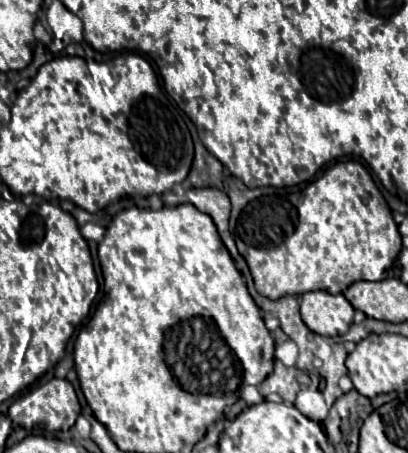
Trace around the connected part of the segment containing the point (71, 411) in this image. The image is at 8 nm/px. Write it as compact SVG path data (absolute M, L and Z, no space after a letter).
M52 378L50 382L20 394L14 400L14 404L10 406L8 414L10 414L10 420L14 422L14 426L22 426L26 430L32 430L34 426L44 426L50 432L58 432L58 430L68 430L74 426L74 422L80 414L80 404L78 404L76 392L68 380Z

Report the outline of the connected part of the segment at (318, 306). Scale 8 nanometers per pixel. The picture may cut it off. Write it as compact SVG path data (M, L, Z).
M324 290L306 292L300 298L300 312L304 324L322 336L346 334L354 318L354 308L342 294L332 296Z

